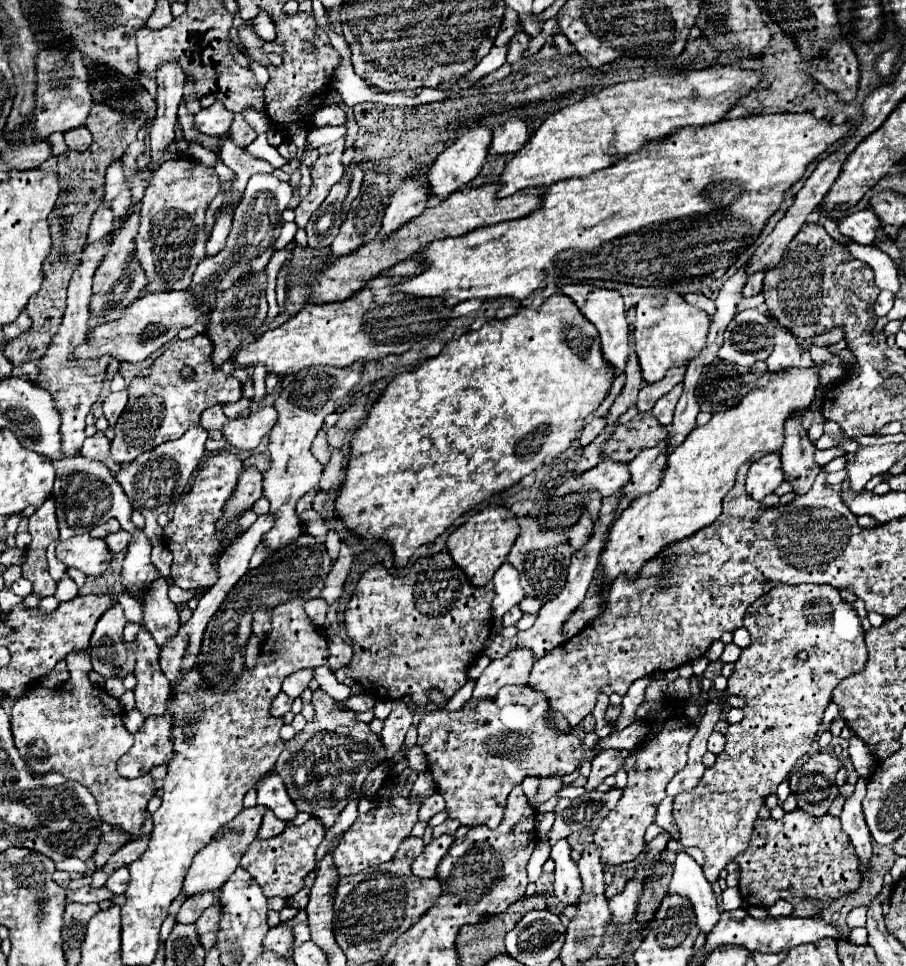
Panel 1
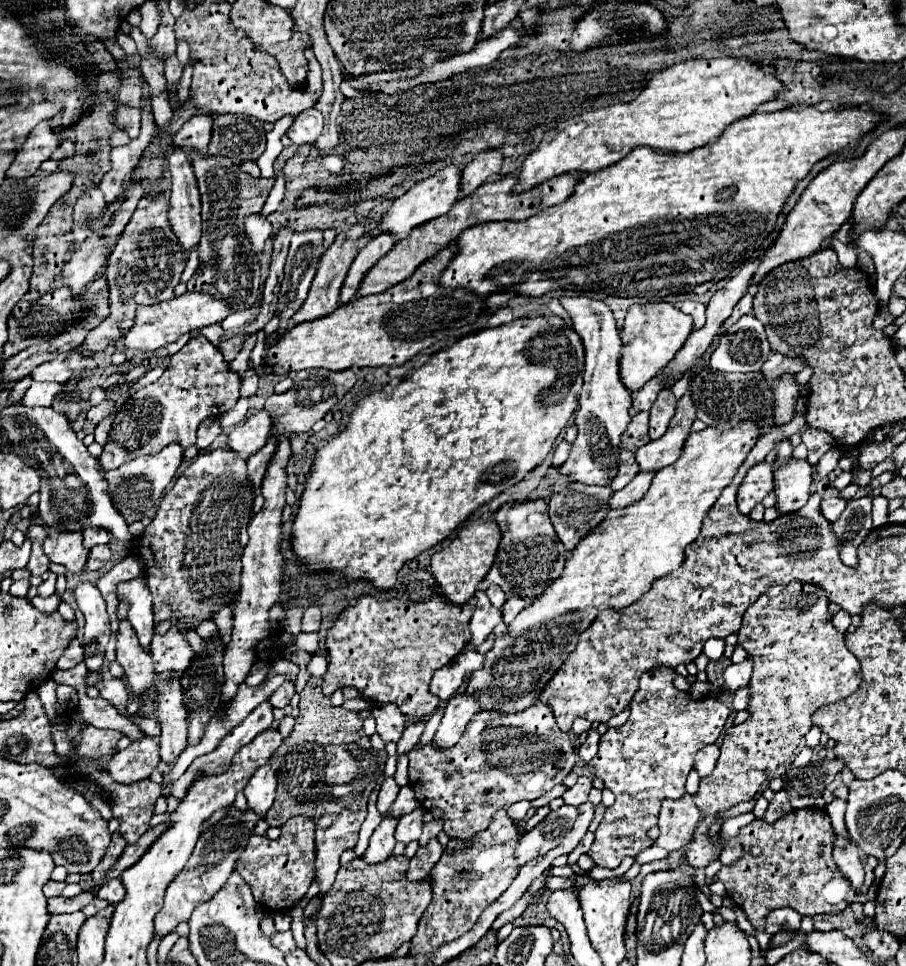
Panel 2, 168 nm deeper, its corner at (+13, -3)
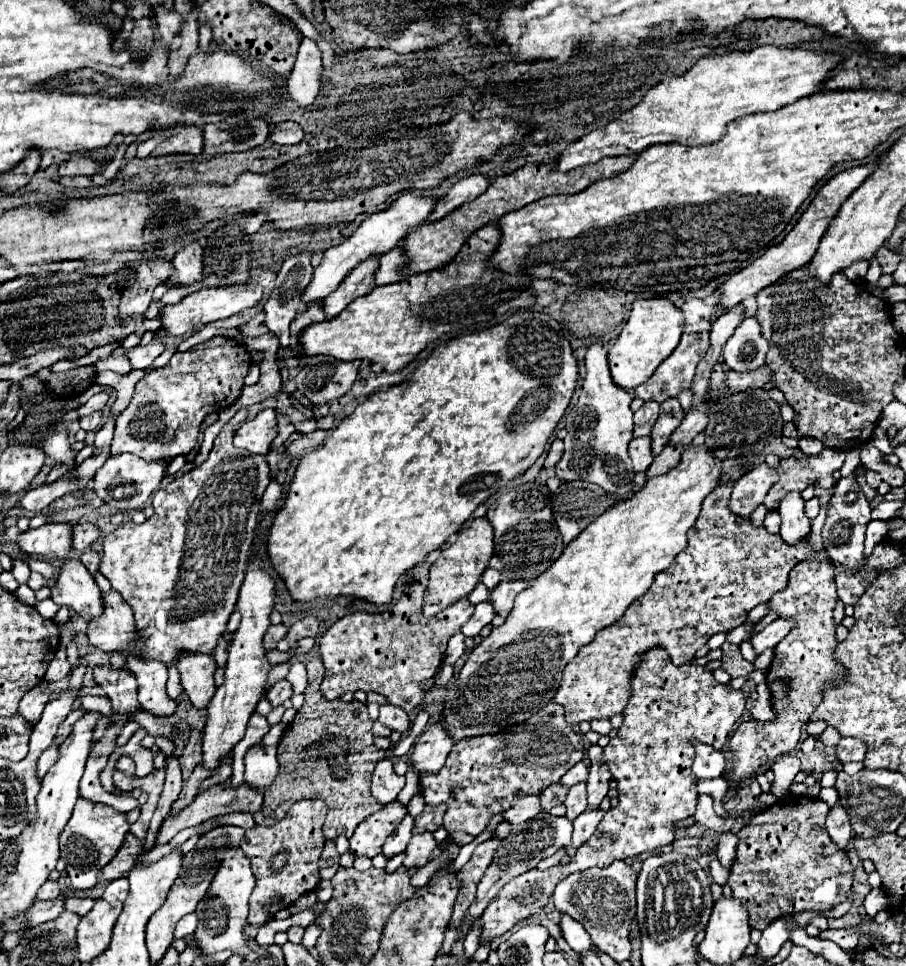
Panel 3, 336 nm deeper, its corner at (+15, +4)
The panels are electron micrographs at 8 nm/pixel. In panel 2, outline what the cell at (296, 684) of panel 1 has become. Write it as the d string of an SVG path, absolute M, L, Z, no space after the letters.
M285 681L271 697L269 697L269 703L273 705L273 707L285 707L285 705L289 705L289 701L291 701L291 697L295 695L295 685L291 683L291 681Z

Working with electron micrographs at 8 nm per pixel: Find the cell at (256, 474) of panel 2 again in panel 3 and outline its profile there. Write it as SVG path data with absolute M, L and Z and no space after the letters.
M279 414L277 416L277 420L279 420L279 434L277 434L277 438L275 438L275 442L273 442L273 446L271 446L271 450L275 450L275 448L279 448L293 432L295 432L295 428L293 428L293 424L291 424L291 420L289 420L289 416L285 416L285 414Z

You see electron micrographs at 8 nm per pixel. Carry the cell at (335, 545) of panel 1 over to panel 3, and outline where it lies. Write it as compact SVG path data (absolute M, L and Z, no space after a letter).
M284 662L271 668L267 680L267 686L265 686L265 694L275 682L278 682L279 680L282 680L286 677L287 673L289 672L289 668L289 662Z

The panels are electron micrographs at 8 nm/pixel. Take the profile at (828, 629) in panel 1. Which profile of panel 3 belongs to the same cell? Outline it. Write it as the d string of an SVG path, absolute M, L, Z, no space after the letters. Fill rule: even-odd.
M821 508L819 516L811 522L809 542L817 556L813 560L805 560L791 570L789 584L785 590L777 592L769 600L769 610L777 612L781 618L793 618L797 626L775 646L775 660L767 670L767 684L773 694L773 710L777 714L775 722L743 722L737 732L729 740L729 748L733 754L733 770L725 774L731 784L739 784L743 780L753 778L753 774L765 764L773 764L777 758L791 754L797 748L803 726L809 722L809 716L821 702L821 692L827 682L839 682L845 676L841 664L835 662L835 622L833 608L837 602L835 590L835 566L829 562L823 550L821 528L825 522L825 510ZM779 668L785 668L785 676L781 676Z

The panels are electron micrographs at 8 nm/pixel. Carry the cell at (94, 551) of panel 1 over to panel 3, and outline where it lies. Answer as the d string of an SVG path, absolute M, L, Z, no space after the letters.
M45 524L41 528L29 528L27 532L21 532L17 538L17 546L25 554L39 554L45 558L57 558L65 560L71 556L71 524Z

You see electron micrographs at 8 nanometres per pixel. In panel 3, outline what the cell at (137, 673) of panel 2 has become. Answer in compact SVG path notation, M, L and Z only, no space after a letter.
M103 592L103 614L87 624L87 638L91 646L101 648L103 652L121 652L125 648L133 648L133 610L119 592Z

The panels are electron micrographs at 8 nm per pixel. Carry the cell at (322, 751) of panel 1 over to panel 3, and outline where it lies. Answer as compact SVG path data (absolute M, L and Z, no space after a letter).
M311 658L307 664L309 686L305 690L305 704L297 710L295 720L285 728L285 734L277 746L279 772L277 780L263 792L261 812L253 814L255 824L271 826L277 824L291 804L305 798L325 800L329 814L323 826L325 838L337 838L339 834L353 836L357 824L383 808L371 796L371 776L379 760L385 758L385 752L375 748L371 734L371 718L367 706L361 702L343 702L343 700L325 700L319 692L323 678L323 664L319 658Z

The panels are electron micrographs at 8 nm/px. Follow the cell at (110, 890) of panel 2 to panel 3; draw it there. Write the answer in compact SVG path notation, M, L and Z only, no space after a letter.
M117 878L117 880L113 880L113 882L107 884L103 898L107 902L113 902L113 900L123 902L127 898L127 894L129 894L129 882L127 882L127 878Z

